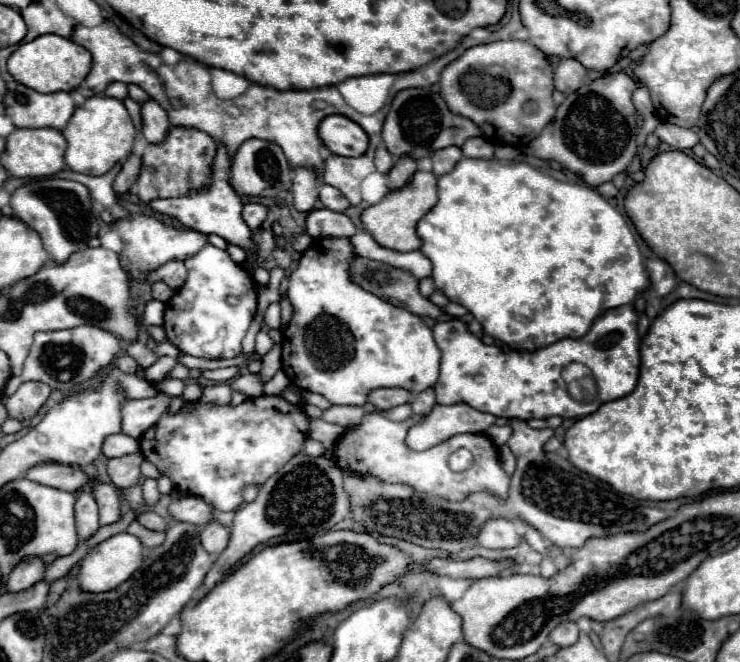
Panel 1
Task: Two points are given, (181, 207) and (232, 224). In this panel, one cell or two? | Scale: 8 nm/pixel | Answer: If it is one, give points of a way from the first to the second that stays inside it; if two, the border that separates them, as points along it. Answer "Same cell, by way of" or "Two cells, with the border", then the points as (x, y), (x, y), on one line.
Same cell, by way of (204, 217)

